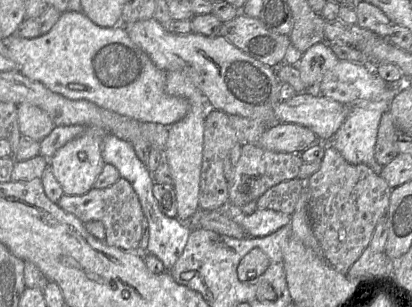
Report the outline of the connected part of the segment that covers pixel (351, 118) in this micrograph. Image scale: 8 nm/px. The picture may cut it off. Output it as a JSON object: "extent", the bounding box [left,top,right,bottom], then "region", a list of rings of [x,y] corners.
{"extent":[326,95,395,175],"region":[[[395,95],[390,99],[382,99],[349,107],[344,122],[326,144],[334,147],[348,163],[353,165],[365,164],[377,175],[380,175],[383,166],[375,159],[378,127],[382,114],[389,110],[390,103],[394,97]]]}

